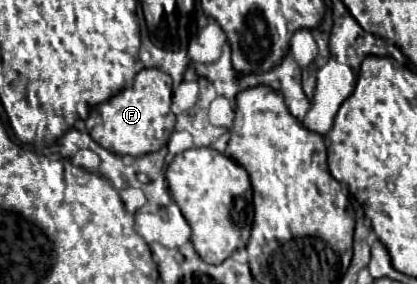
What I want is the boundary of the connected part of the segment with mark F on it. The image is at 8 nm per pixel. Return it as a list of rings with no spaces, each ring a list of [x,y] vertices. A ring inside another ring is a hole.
[[[144,68],[134,78],[134,88],[122,90],[118,96],[102,102],[100,108],[90,112],[86,126],[90,136],[106,150],[118,156],[142,156],[148,152],[158,152],[166,146],[168,136],[174,132],[176,116],[170,110],[172,104],[172,78],[156,68]],[[90,118],[94,118],[94,126],[90,128]]]

